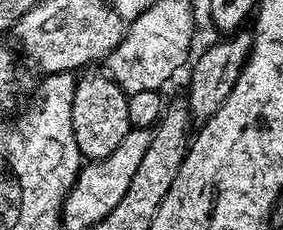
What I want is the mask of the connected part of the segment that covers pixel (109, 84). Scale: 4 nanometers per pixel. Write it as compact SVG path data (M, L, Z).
M84 72L76 78L76 91L74 92L74 104L72 105L72 131L74 132L74 140L78 140L78 148L81 155L85 159L95 160L110 156L110 152L114 152L114 148L118 148L118 144L122 144L122 136L126 136L126 132L132 129L129 119L129 109L127 108L128 95L116 83L115 80L109 78L107 73L88 74L92 72Z

